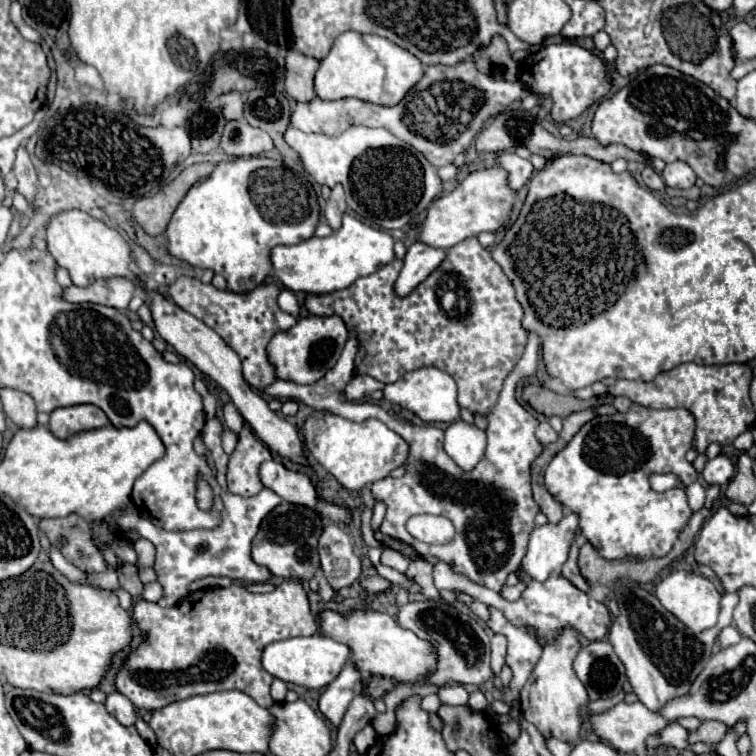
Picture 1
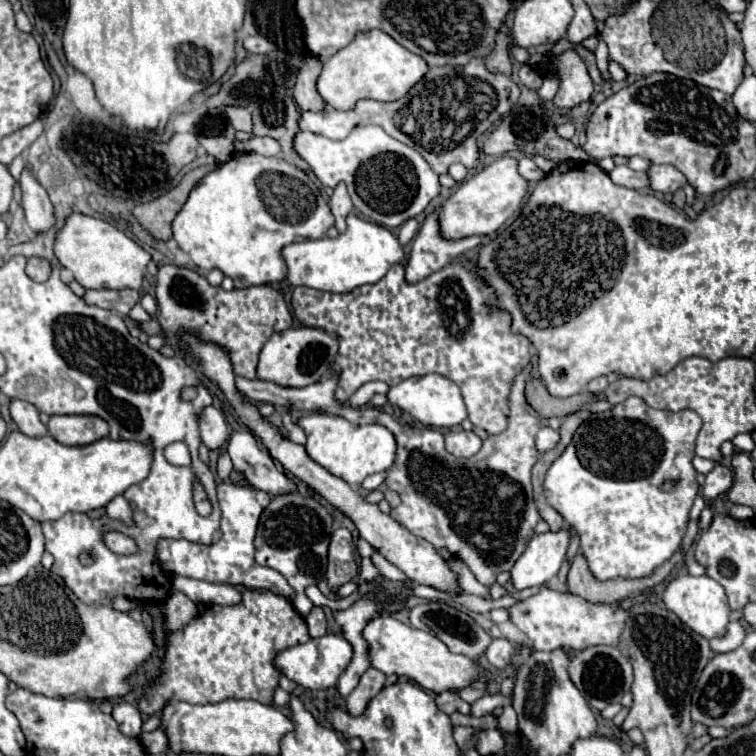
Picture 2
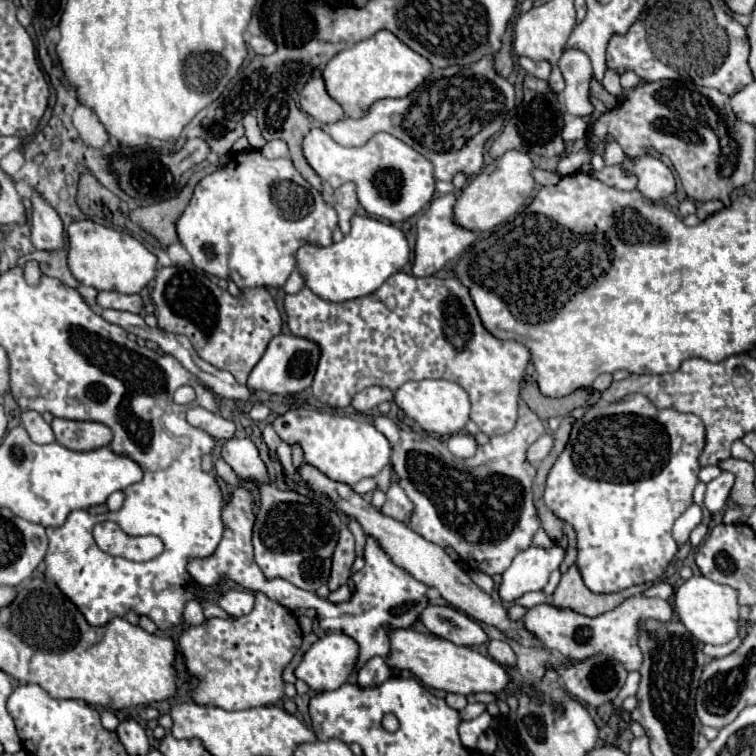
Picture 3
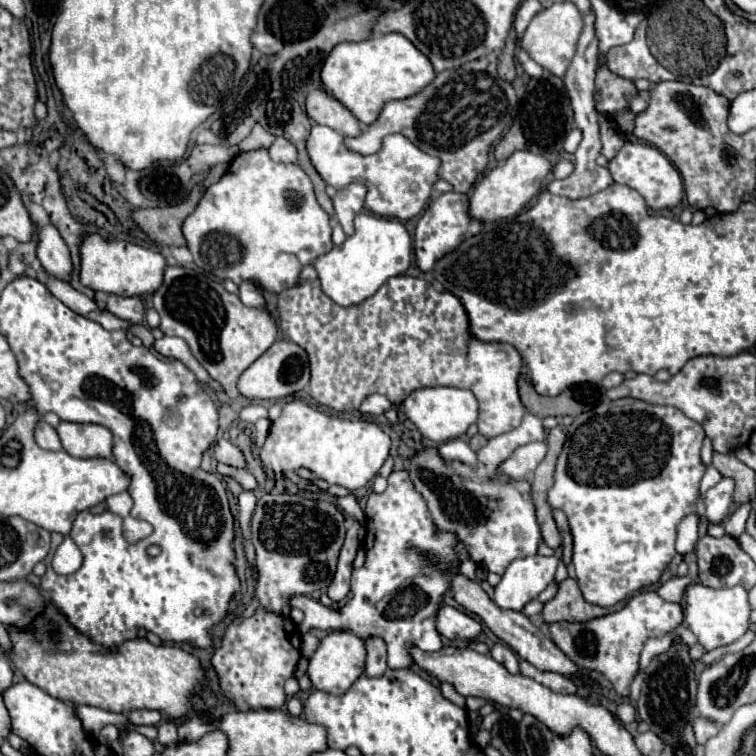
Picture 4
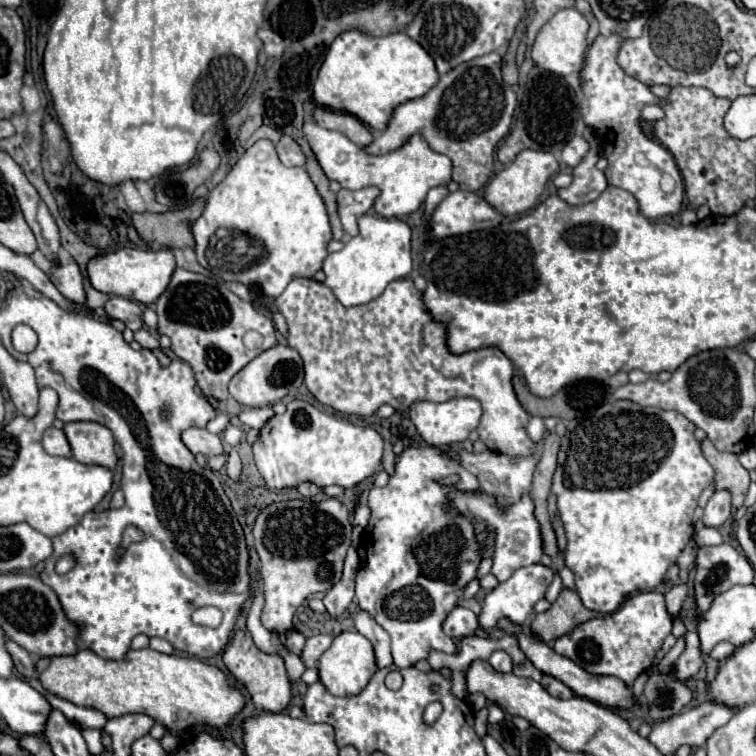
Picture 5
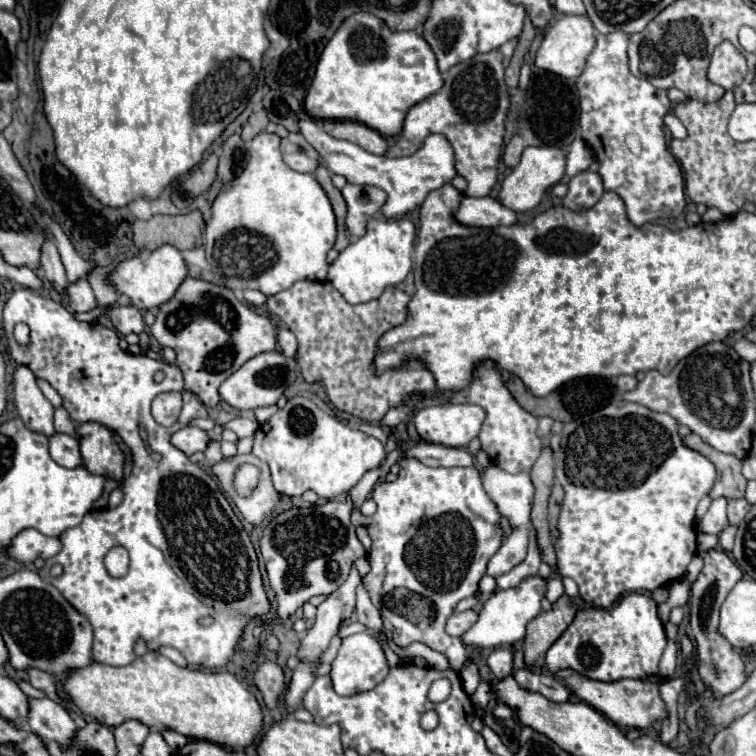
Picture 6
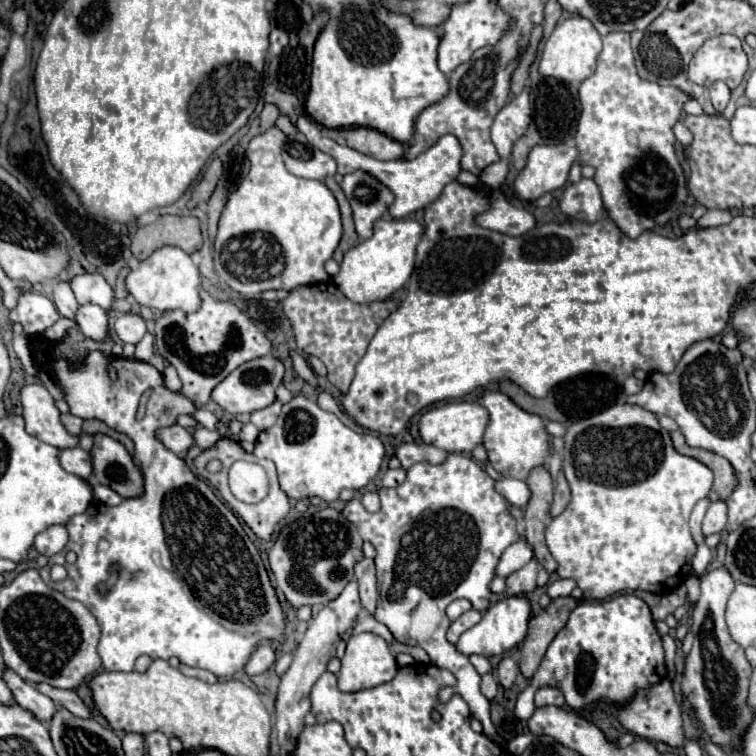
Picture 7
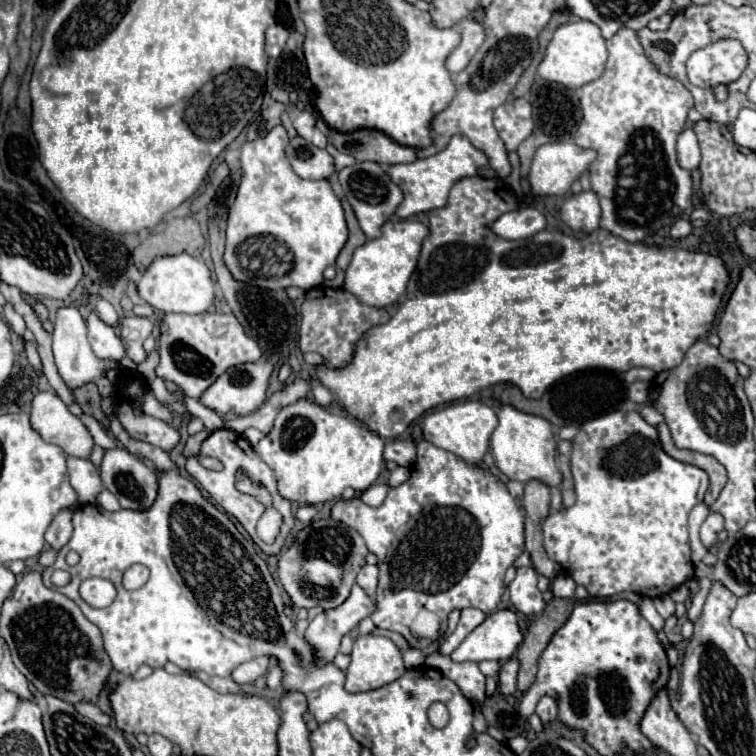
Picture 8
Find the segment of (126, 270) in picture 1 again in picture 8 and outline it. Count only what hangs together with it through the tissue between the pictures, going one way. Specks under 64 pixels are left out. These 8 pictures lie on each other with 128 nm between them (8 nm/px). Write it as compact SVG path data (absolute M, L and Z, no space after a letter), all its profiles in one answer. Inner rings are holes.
M186 252L174 256L158 256L146 268L138 282L138 294L144 302L160 312L180 312L180 314L202 314L212 308L216 288L210 278L208 266Z

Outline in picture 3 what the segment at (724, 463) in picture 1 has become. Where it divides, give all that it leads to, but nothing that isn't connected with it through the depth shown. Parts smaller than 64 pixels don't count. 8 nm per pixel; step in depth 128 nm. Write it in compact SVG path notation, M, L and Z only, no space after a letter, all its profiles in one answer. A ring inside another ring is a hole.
M722 472L718 478L714 478L712 482L706 484L706 496L704 496L704 506L710 512L720 512L726 504L726 498L732 490L734 484L734 476L730 472Z

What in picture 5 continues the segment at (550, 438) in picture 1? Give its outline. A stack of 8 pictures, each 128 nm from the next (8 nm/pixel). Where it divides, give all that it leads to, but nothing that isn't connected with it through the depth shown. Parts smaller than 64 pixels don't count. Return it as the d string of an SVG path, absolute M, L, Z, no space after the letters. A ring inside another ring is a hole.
M450 448L450 456L458 456L460 462L472 474L476 474L476 478L480 482L480 488L486 494L492 494L492 496L498 498L498 504L514 502L524 492L530 490L532 474L534 474L534 468L536 468L536 464L540 460L538 452L532 452L532 456L508 456L508 454L500 454L500 452L492 452L492 450L486 450L482 454L474 454L474 452L466 452L462 448Z

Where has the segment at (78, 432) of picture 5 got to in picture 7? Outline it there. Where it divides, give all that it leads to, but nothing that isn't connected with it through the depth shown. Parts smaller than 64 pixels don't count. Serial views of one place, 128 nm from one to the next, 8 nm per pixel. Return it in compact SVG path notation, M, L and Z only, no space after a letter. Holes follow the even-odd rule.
M94 434L90 456L96 482L110 486L122 498L142 494L142 474L118 440L106 434Z

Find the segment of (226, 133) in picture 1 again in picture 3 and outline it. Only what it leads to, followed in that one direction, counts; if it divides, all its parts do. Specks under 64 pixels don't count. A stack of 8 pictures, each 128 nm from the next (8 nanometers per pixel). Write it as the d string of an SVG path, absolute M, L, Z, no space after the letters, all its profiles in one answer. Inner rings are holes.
M270 140L260 148L260 154L266 158L284 158L288 156L288 148L282 140Z

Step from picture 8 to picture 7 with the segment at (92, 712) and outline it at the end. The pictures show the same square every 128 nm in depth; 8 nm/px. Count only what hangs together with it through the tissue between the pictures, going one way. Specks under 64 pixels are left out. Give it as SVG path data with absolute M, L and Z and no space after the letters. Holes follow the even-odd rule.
M38 684L36 686L44 696L52 698L56 706L62 706L66 710L70 710L74 716L78 718L88 718L90 716L90 708L78 698L76 692L72 690L62 690L62 688L52 688L50 684Z

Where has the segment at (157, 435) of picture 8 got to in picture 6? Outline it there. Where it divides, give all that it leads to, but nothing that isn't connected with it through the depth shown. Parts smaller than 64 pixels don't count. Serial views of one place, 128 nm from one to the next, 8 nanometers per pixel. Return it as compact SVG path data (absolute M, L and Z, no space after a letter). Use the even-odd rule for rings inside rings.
M186 426L172 436L172 444L180 448L186 456L192 456L194 452L204 452L204 448L208 448L210 436L196 426Z

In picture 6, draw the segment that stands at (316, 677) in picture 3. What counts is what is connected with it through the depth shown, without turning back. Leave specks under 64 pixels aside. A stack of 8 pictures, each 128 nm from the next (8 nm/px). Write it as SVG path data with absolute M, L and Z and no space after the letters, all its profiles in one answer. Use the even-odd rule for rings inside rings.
M360 632L360 634L342 638L342 646L340 646L338 656L334 658L332 670L330 670L330 678L332 678L332 686L334 686L336 694L354 696L354 694L372 690L376 684L380 684L384 680L386 674L388 674L388 664L386 664L382 646L378 644L378 640L372 634Z

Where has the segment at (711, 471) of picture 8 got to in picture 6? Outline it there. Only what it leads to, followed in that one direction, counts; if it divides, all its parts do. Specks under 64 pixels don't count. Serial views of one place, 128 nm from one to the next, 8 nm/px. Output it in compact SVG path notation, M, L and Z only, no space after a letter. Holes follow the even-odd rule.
M688 434L684 438L684 444L696 452L700 452L702 456L706 456L718 470L718 480L710 492L712 498L718 498L718 496L724 496L728 500L734 500L734 498L744 498L744 490L746 490L746 478L742 476L740 468L742 468L742 462L740 458L732 456L732 454L722 454L722 452L716 452L710 444L704 444L704 440L700 440L700 436L696 434Z

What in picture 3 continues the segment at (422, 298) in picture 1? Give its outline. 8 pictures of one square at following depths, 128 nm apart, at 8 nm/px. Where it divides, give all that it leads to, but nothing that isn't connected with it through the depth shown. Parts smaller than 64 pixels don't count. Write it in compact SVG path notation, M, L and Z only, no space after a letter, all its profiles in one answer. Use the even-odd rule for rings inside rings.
M396 272L378 288L378 292L346 302L324 300L304 286L298 294L288 294L284 298L284 310L292 334L316 342L322 350L312 384L312 396L316 400L344 408L350 404L356 392L374 384L388 386L392 392L396 392L408 380L444 378L460 384L468 392L472 404L470 420L474 420L484 434L500 436L514 428L520 382L526 374L530 352L524 344L516 340L500 340L484 328L476 306L472 304L472 296L468 288L460 284L460 280L442 280L436 276L416 278L412 274Z

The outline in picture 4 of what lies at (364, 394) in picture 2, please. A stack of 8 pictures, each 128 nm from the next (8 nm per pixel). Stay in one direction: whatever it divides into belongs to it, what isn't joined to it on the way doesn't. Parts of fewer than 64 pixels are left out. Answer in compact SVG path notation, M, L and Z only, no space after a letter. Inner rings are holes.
M372 394L372 396L366 396L360 404L360 412L362 414L384 414L388 408L392 406L390 400L382 394Z

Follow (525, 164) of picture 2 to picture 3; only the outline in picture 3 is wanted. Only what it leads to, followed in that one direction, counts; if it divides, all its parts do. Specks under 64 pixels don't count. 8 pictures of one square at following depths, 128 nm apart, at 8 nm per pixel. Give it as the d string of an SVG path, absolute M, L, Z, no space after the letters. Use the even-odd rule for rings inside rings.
M534 168L532 170L532 176L534 176L536 184L540 184L540 186L550 186L550 184L556 184L558 182L556 172L546 172L546 170L540 170L540 168Z

